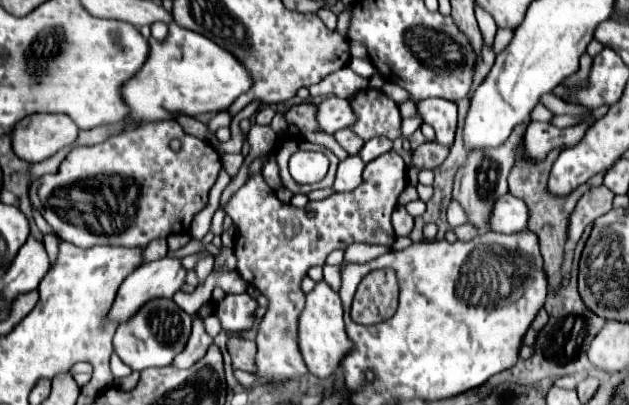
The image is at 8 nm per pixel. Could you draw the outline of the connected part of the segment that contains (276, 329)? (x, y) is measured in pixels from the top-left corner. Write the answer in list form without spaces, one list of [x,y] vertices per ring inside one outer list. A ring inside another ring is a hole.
[[[389,151],[367,163],[363,175],[363,183],[353,191],[333,193],[323,201],[309,201],[305,209],[297,209],[281,203],[263,175],[255,173],[225,207],[239,231],[235,239],[237,273],[271,301],[257,333],[257,377],[287,381],[307,373],[295,343],[295,319],[299,311],[303,311],[303,291],[299,283],[309,267],[325,265],[331,251],[347,249],[351,243],[393,247],[395,231],[391,213],[397,207],[399,193],[407,187],[407,165],[399,153]]]

